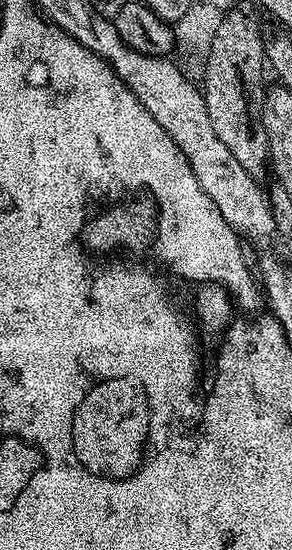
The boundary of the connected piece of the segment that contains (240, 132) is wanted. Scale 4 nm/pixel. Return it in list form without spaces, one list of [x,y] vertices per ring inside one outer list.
[[[239,18],[234,25],[226,20],[220,19],[214,27],[212,40],[205,50],[205,74],[201,81],[205,105],[219,142],[223,142],[223,146],[235,154],[239,166],[243,166],[249,176],[261,178],[270,167],[269,143],[255,100],[253,104],[253,92],[249,88],[259,88],[263,84],[263,70],[267,68],[265,40],[255,27],[254,19]]]

